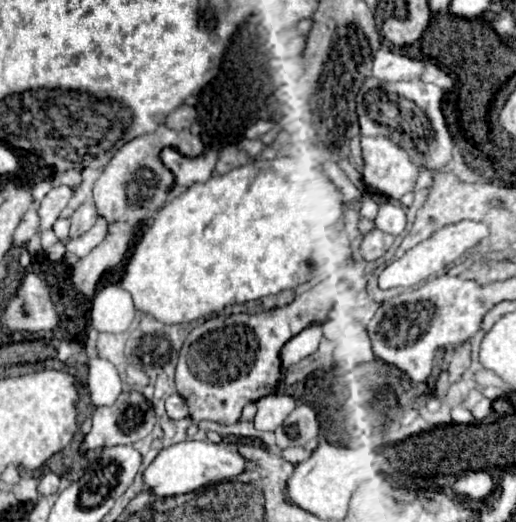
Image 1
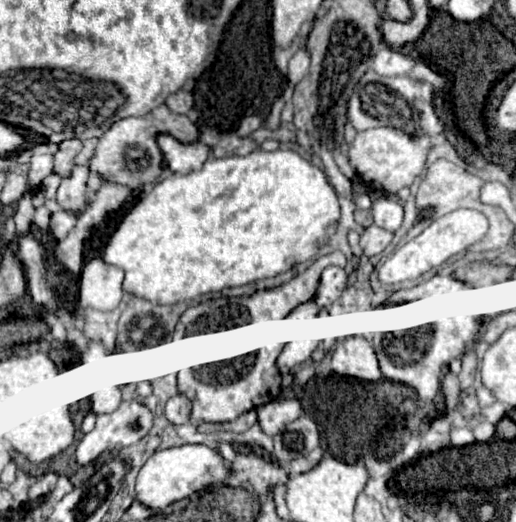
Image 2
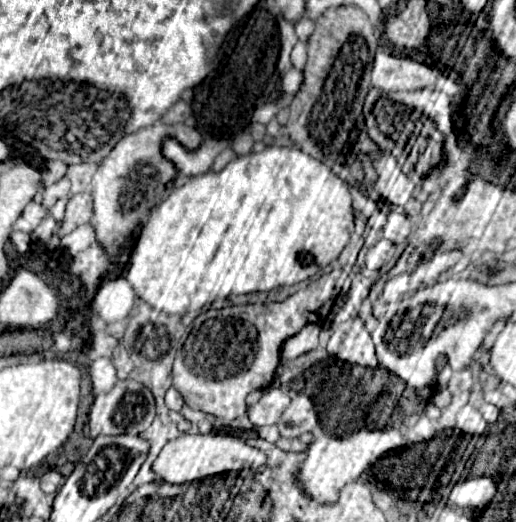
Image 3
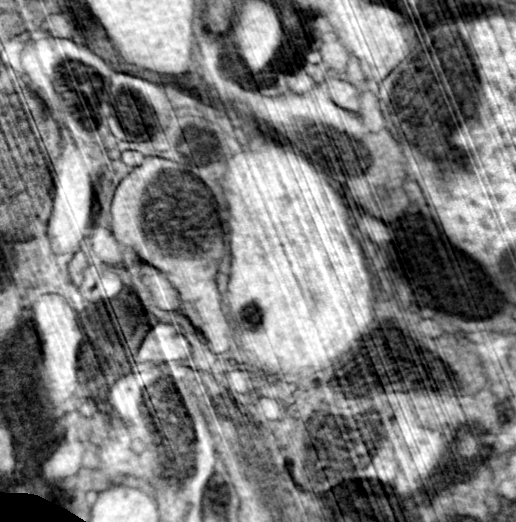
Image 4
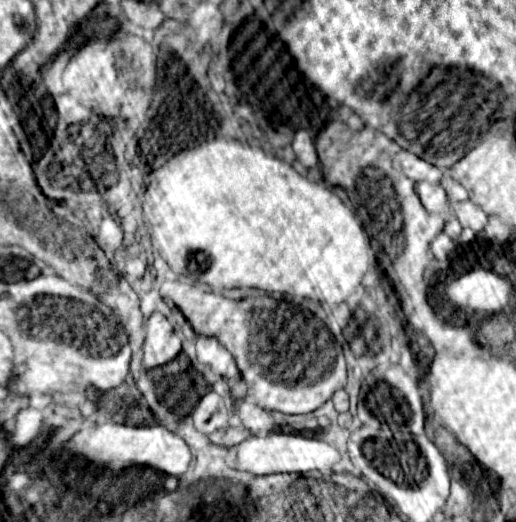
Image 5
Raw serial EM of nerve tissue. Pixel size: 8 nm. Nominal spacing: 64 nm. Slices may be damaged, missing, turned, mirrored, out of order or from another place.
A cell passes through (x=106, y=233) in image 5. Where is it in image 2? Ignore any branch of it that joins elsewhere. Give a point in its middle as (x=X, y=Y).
(x=388, y=213)

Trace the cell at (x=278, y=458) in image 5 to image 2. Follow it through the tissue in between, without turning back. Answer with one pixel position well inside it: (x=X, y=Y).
(x=171, y=475)

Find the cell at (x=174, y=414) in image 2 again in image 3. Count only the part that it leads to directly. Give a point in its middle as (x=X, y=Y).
(x=174, y=401)

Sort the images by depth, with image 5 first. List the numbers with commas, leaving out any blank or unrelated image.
5, 4, 3, 1, 2

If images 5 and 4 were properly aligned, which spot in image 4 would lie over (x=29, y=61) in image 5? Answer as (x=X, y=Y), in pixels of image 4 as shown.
(x=423, y=515)

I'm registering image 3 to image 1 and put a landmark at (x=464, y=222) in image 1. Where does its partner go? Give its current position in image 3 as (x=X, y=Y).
(x=466, y=229)

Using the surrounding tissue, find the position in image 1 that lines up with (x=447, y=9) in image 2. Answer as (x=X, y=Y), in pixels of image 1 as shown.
(x=448, y=12)

